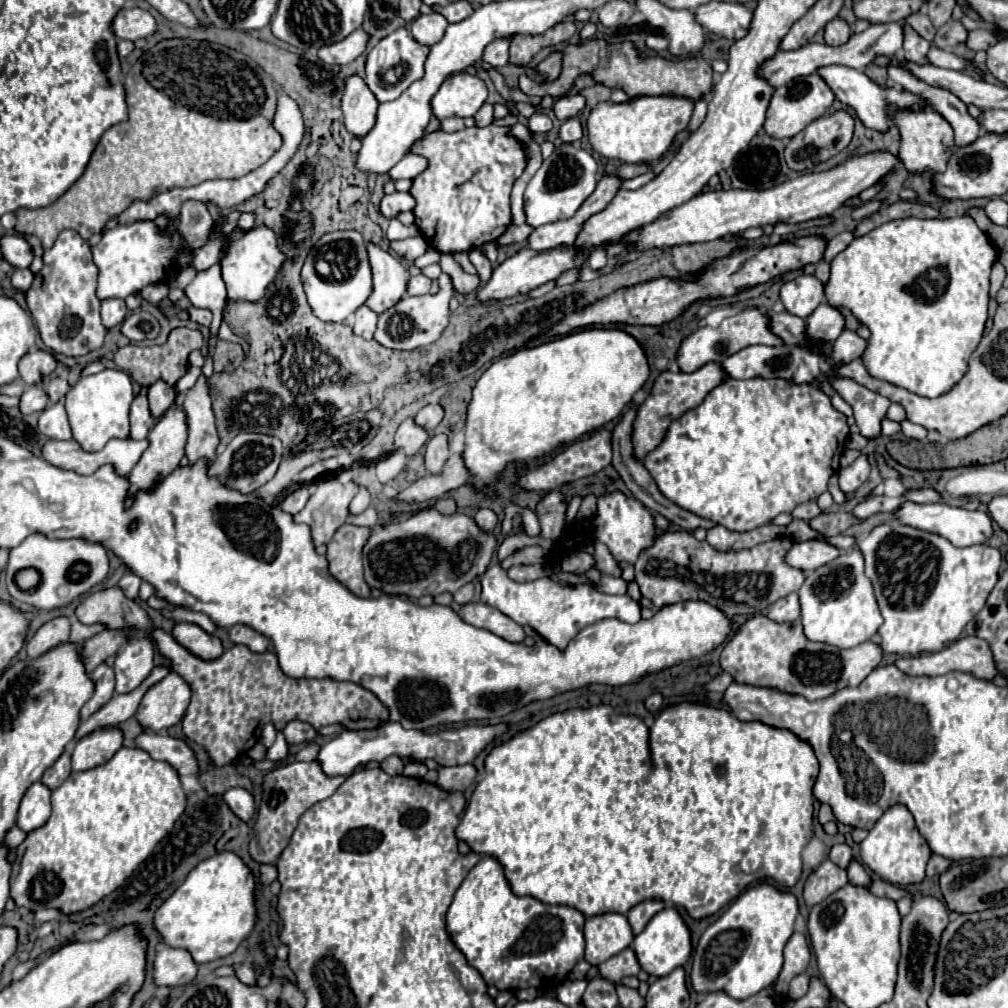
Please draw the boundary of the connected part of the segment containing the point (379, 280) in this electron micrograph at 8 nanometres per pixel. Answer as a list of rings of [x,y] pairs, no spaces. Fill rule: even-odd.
[[[368,242],[366,248],[374,282],[372,296],[366,300],[366,304],[380,314],[390,306],[394,306],[404,296],[408,274],[406,268],[400,264],[400,260],[390,252],[384,252],[380,246],[372,242]]]

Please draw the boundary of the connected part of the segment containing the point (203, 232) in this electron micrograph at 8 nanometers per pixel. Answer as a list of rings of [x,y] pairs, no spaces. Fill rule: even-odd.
[[[186,200],[180,208],[180,230],[190,246],[202,246],[210,232],[212,216],[208,204],[200,200]]]

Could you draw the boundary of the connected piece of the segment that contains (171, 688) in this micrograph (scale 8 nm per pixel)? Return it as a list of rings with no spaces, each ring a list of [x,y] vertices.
[[[170,672],[164,680],[154,684],[142,698],[136,712],[138,722],[152,732],[160,732],[178,724],[190,704],[192,690],[178,672]]]

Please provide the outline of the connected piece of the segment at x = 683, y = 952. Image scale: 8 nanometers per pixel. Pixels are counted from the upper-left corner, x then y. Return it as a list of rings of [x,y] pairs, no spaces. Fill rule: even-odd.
[[[666,906],[656,916],[652,916],[652,920],[646,924],[646,928],[634,938],[632,948],[638,956],[642,970],[646,970],[650,976],[666,976],[674,968],[688,962],[688,958],[692,954],[690,928],[686,926],[684,918],[680,916],[680,912],[674,906]]]

